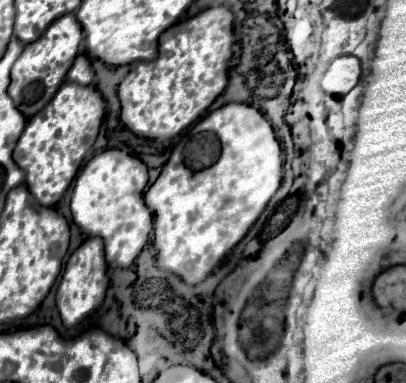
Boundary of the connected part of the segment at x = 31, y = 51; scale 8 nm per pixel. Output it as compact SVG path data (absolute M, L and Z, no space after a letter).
M66 14L64 18L60 18L60 22L52 22L52 26L48 26L44 38L38 38L36 42L32 42L32 46L24 46L20 58L12 68L12 82L8 88L8 96L14 100L16 108L26 118L36 116L52 100L56 90L64 84L66 74L74 64L74 58L78 56L80 42L82 42L80 24L76 22L74 14Z

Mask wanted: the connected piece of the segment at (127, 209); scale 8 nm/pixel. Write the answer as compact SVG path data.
M106 150L94 156L74 180L70 210L82 234L108 240L120 232L120 254L106 254L106 262L110 266L128 268L148 244L148 236L154 226L154 214L144 202L148 180L146 164L122 150Z

